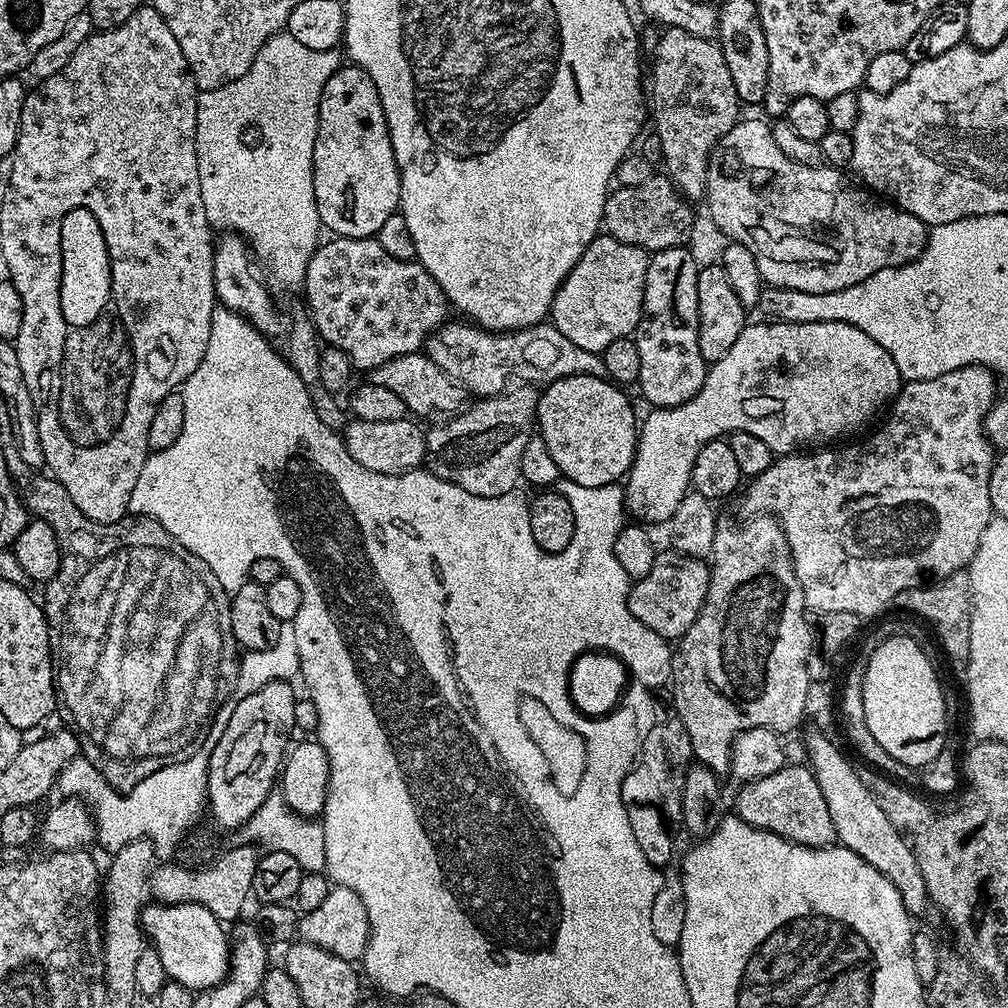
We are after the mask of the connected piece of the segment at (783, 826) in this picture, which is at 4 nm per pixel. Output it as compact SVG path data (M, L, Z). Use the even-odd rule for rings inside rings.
M790 765L778 769L774 774L745 783L736 796L735 815L745 820L750 826L761 828L767 832L778 834L791 844L801 844L807 848L826 848L837 843L834 822L830 819L830 809L826 806L826 798L822 798L822 790L818 790L818 782L811 768L805 765Z

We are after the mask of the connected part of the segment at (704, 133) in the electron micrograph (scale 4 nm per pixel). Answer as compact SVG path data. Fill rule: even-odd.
M664 28L656 44L656 57L652 60L652 92L650 88L650 116L656 119L654 132L661 136L663 167L680 195L689 201L705 195L708 187L708 158L714 145L741 119L742 103L735 92L726 58L719 43L706 38L694 38L684 28Z

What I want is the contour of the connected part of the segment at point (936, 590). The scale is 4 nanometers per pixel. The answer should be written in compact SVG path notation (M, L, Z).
M967 571L950 574L944 580L929 582L919 588L902 590L895 598L908 612L921 616L932 627L944 656L960 670L967 669L970 658L970 618L972 617L972 584Z

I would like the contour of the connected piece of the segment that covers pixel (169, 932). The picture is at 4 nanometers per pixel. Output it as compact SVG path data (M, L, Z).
M152 902L145 907L143 914L140 915L140 922L144 925L144 931L150 937L151 943L156 948L158 955L161 956L162 966L165 967L165 974L169 981L193 990L213 988L215 984L220 984L224 981L224 977L227 976L230 967L230 936L227 931L224 933L225 925L219 920L219 918L217 918L213 909L203 908L201 904L169 904L167 906L161 906L159 903Z

